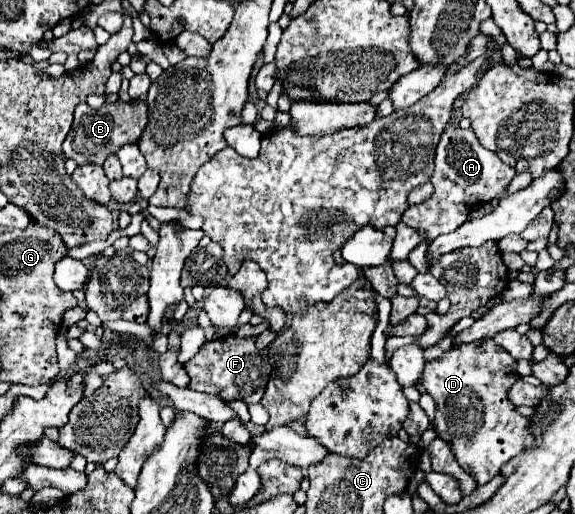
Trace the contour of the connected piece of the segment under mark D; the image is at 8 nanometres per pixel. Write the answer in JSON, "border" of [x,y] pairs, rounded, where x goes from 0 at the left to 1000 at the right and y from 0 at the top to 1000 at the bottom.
{"border":[[[828,663],[824,671],[793,671],[769,687],[765,698],[741,706],[734,726],[734,749],[741,765],[758,780],[758,846],[783,858],[797,901],[810,920],[817,920],[831,944],[849,940],[870,920],[870,909],[897,889],[904,877],[929,862],[929,850],[918,839],[918,815],[894,800],[894,788],[883,780],[880,761],[901,741],[897,702],[870,671],[852,663]]]}

